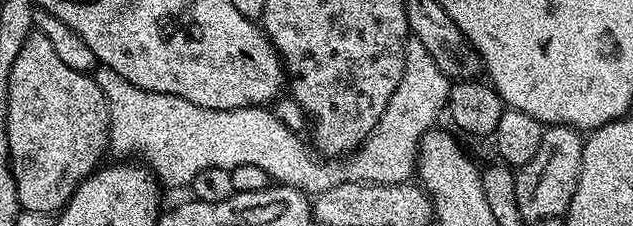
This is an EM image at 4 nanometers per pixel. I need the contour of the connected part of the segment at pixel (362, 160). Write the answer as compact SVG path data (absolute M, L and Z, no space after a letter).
M410 38L405 43L405 60L403 61L403 77L399 85L395 85L395 93L391 93L391 101L387 101L387 109L379 121L377 130L370 133L368 139L356 151L340 159L322 157L308 142L301 140L296 131L287 129L279 117L268 106L244 107L220 111L219 109L203 109L191 101L183 101L183 97L175 97L171 93L151 93L147 89L139 89L131 85L115 69L98 66L95 78L99 89L103 89L103 97L107 97L109 110L109 146L110 152L117 154L121 161L143 161L157 176L158 184L169 187L188 188L193 182L195 173L203 173L203 169L235 170L239 165L259 165L265 170L274 184L283 187L294 187L296 191L304 191L310 197L316 197L327 189L335 189L340 183L378 183L379 185L399 185L408 183L414 178L417 170L417 149L421 139L434 130L436 121L448 108L451 81L435 65L431 53L423 49L419 40Z

